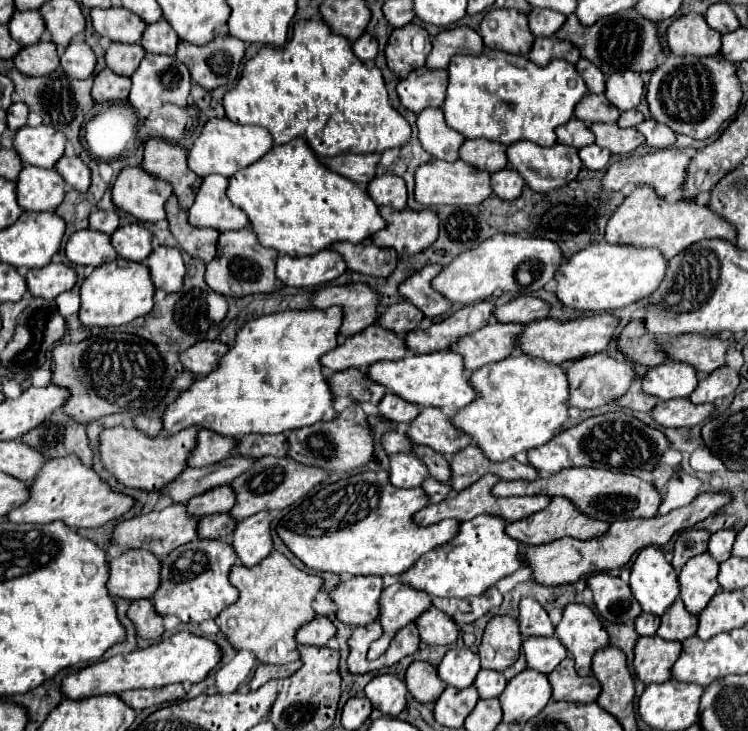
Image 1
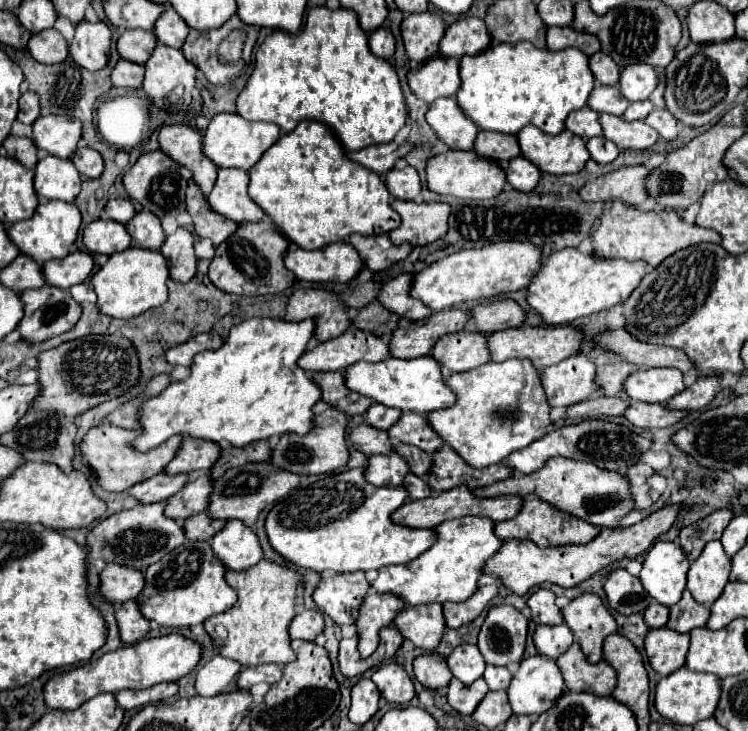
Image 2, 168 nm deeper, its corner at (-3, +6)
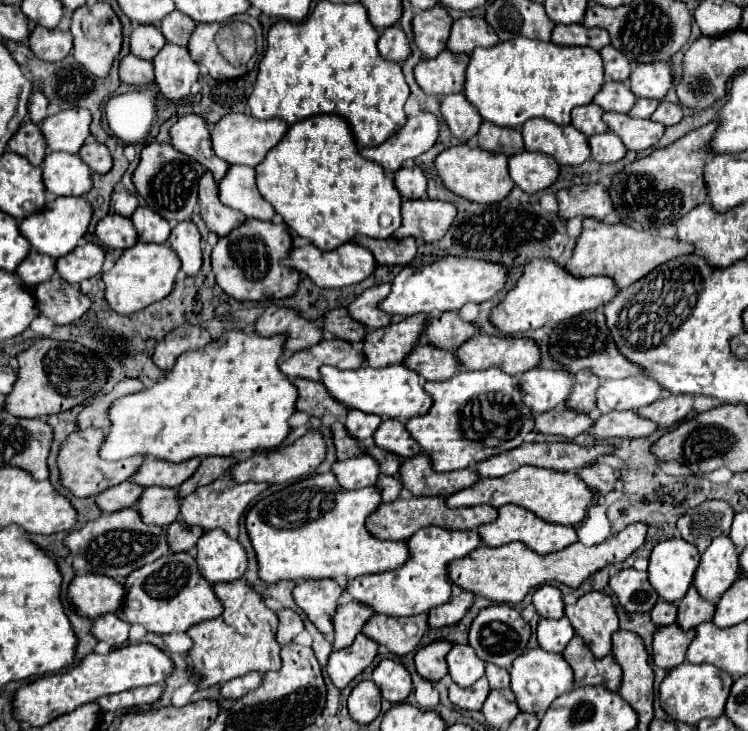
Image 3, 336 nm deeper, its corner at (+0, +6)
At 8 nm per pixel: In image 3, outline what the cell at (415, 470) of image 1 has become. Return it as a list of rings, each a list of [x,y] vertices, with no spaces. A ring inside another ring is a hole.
[[[360,455],[352,457],[348,461],[336,461],[332,465],[332,473],[336,475],[336,481],[344,489],[362,489],[376,483],[376,477],[380,475],[378,465],[372,457]]]

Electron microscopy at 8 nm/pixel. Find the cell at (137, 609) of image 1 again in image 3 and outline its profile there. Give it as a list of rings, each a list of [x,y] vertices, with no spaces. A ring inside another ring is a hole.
[[[106,613],[98,619],[94,619],[92,629],[90,629],[90,633],[98,641],[106,641],[112,647],[120,647],[122,643],[126,643],[128,631],[130,631],[130,625],[126,621],[120,621],[114,613]]]

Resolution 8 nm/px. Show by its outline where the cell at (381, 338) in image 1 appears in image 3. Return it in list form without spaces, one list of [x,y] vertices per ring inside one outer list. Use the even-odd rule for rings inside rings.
[[[328,337],[308,349],[296,351],[280,365],[280,371],[288,377],[320,381],[320,373],[318,373],[320,365],[332,365],[342,371],[348,371],[348,369],[362,367],[362,363],[364,363],[364,355],[356,353],[352,345],[348,345],[346,341],[336,341],[334,337]]]

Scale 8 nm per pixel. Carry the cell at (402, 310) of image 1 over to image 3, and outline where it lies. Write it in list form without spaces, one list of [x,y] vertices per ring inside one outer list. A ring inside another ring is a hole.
[[[332,309],[324,315],[324,331],[330,333],[336,339],[344,339],[348,343],[362,343],[366,333],[364,327],[356,321],[352,321],[346,313],[346,309]]]

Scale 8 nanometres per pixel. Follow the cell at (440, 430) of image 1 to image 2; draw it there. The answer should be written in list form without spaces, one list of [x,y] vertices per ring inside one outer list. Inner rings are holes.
[[[403,413],[401,419],[389,429],[391,441],[401,441],[409,445],[417,445],[427,453],[435,453],[445,445],[445,441],[435,433],[425,415],[419,413]]]

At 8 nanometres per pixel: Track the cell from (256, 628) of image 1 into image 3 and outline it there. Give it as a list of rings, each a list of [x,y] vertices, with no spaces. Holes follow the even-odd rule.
[[[234,581],[232,585],[214,585],[212,589],[224,607],[222,615],[216,619],[204,621],[200,625],[194,625],[192,629],[186,631],[192,639],[192,647],[188,651],[188,657],[192,661],[192,673],[196,673],[200,677],[198,689],[206,689],[216,683],[222,685],[222,683],[226,683],[234,677],[242,677],[250,671],[258,671],[258,673],[278,671],[280,669],[280,645],[276,643],[276,625],[278,625],[276,613],[272,609],[268,609],[262,603],[262,597],[242,581]]]

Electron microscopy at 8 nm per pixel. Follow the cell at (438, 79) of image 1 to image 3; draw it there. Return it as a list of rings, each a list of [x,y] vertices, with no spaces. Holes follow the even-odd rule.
[[[446,49],[434,59],[420,61],[414,69],[414,75],[418,85],[428,95],[444,97],[450,93],[460,93],[464,89],[468,61],[470,61],[470,55],[452,53]]]

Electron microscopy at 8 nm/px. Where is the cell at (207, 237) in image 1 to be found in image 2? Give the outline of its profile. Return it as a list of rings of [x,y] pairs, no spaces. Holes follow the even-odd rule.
[[[189,181],[187,185],[185,205],[187,205],[187,213],[193,219],[195,233],[201,239],[211,239],[213,247],[219,247],[219,243],[225,241],[237,229],[237,223],[221,217],[219,213],[215,215],[215,211],[209,209],[205,195],[199,193],[199,187],[193,181]]]

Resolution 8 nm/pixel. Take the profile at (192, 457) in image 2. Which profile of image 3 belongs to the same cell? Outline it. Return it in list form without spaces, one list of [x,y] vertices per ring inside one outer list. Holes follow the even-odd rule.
[[[154,457],[144,459],[140,469],[132,475],[132,481],[142,487],[158,485],[158,487],[180,487],[192,473],[198,469],[200,461],[182,461],[180,465],[164,465],[164,461],[156,461]]]

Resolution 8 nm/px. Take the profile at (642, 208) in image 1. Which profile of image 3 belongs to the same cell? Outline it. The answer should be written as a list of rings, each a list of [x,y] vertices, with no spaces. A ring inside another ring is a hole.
[[[582,221],[582,233],[576,241],[572,257],[566,261],[564,269],[574,277],[592,277],[606,275],[614,279],[618,289],[630,287],[634,281],[642,279],[648,271],[658,265],[692,253],[692,245],[680,245],[676,239],[660,239],[658,235],[650,235],[646,231],[636,231],[626,225],[608,225],[604,221]]]

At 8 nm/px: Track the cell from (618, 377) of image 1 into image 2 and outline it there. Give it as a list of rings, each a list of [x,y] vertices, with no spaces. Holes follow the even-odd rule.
[[[573,355],[557,365],[541,371],[547,399],[553,407],[569,407],[593,397],[601,387],[597,383],[597,367],[585,355]]]

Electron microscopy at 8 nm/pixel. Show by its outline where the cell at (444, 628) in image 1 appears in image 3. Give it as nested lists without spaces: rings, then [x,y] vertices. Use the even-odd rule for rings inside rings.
[[[420,613],[416,617],[380,617],[372,615],[362,633],[374,639],[378,645],[384,645],[394,655],[406,655],[420,643],[422,635],[428,629],[428,615]],[[408,623],[416,625],[416,633],[408,633]]]

